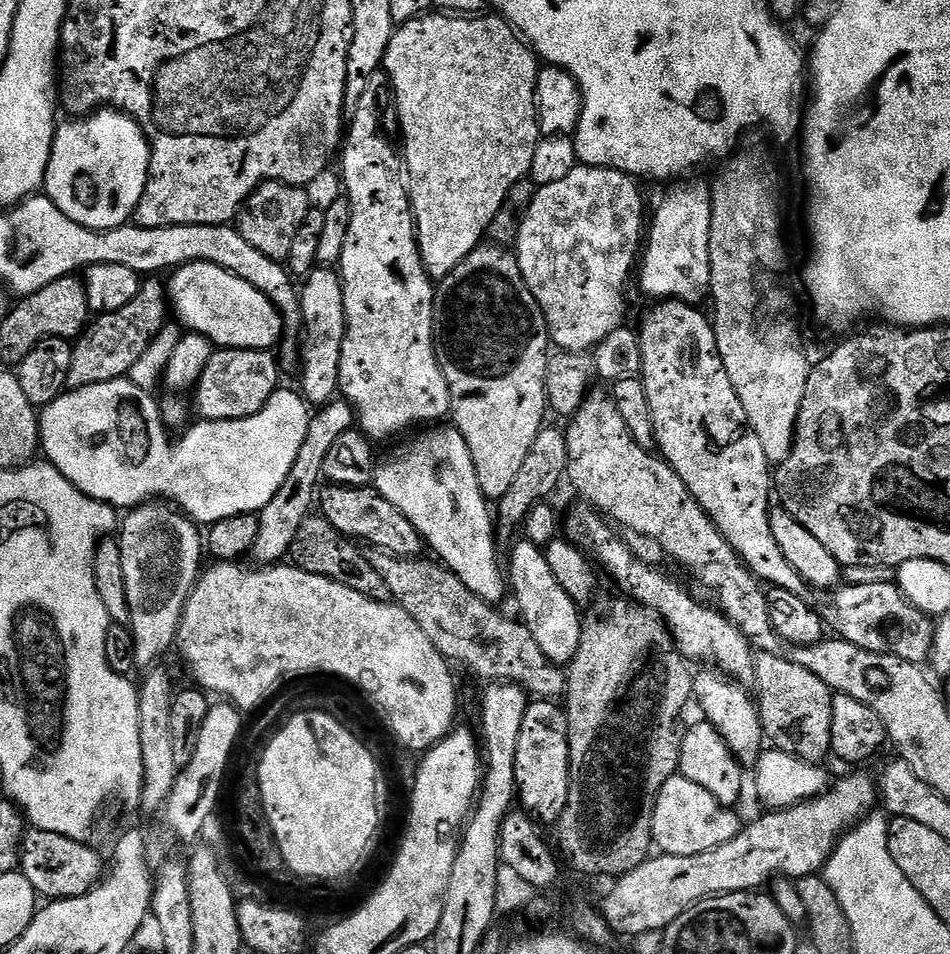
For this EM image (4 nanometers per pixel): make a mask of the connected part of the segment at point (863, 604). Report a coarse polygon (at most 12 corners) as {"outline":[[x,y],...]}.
{"outline":[[895,583],[831,593],[822,619],[862,650],[923,665],[933,617]]}

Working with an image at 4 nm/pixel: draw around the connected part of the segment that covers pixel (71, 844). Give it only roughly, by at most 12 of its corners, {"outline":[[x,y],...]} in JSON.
{"outline":[[32,828],[19,871],[37,897],[81,896],[102,875],[83,840]]}

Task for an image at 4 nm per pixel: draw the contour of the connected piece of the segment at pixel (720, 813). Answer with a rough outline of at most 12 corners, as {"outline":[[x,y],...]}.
{"outline":[[674,775],[656,799],[652,843],[714,850],[741,832],[733,809]]}

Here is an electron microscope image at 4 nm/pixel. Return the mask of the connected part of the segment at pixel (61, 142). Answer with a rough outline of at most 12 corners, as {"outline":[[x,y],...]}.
{"outline":[[119,110],[61,123],[43,191],[97,232],[133,219],[144,132]]}

